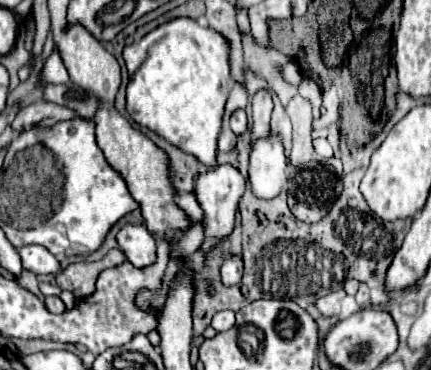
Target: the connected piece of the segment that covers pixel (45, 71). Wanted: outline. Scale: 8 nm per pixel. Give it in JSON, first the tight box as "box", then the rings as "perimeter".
{"box":[38,49,70,85],"perimeter":[[[54,49],[48,55],[48,59],[44,61],[44,67],[42,67],[38,79],[40,79],[42,85],[52,85],[52,83],[64,83],[64,85],[68,85],[70,83],[68,71],[66,71],[66,67],[62,63],[62,57],[60,57],[58,49]]]}

